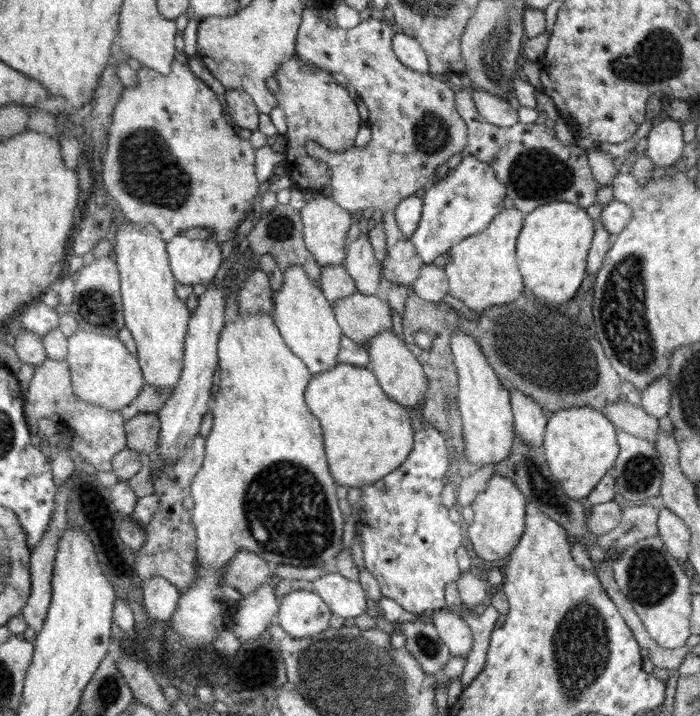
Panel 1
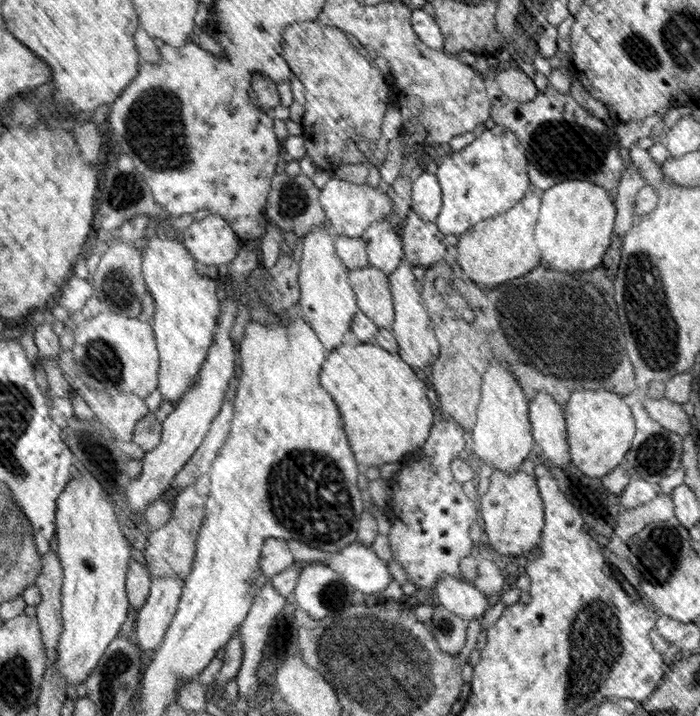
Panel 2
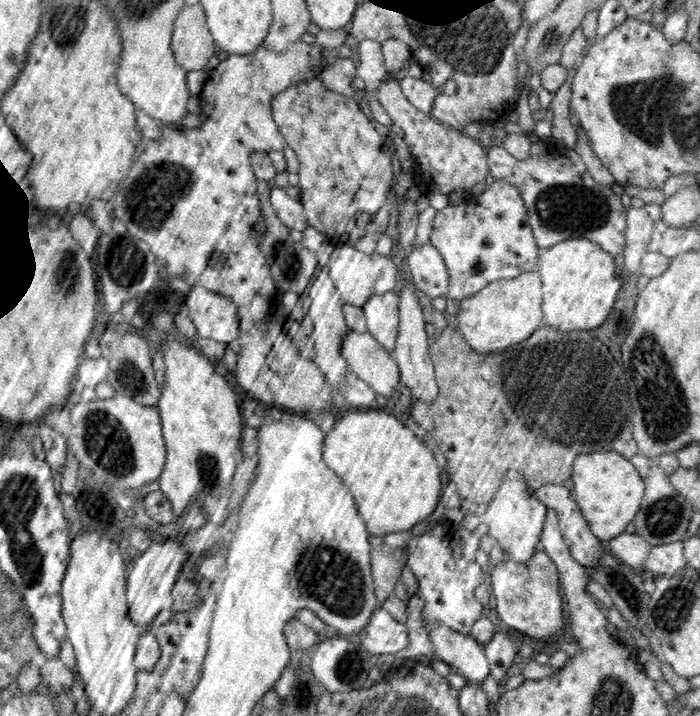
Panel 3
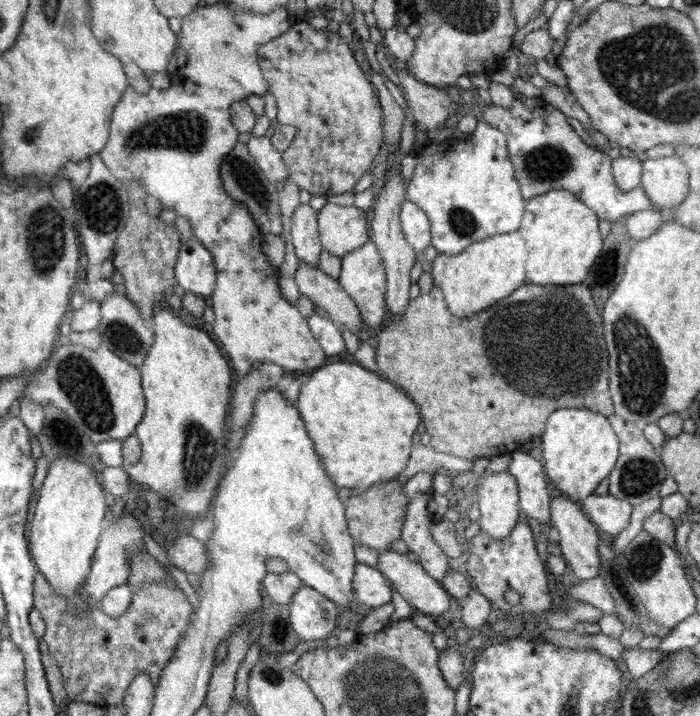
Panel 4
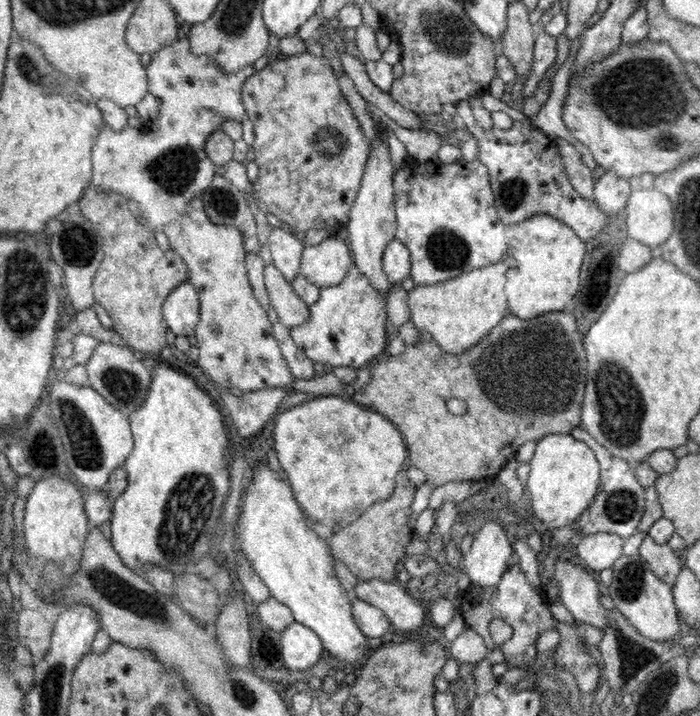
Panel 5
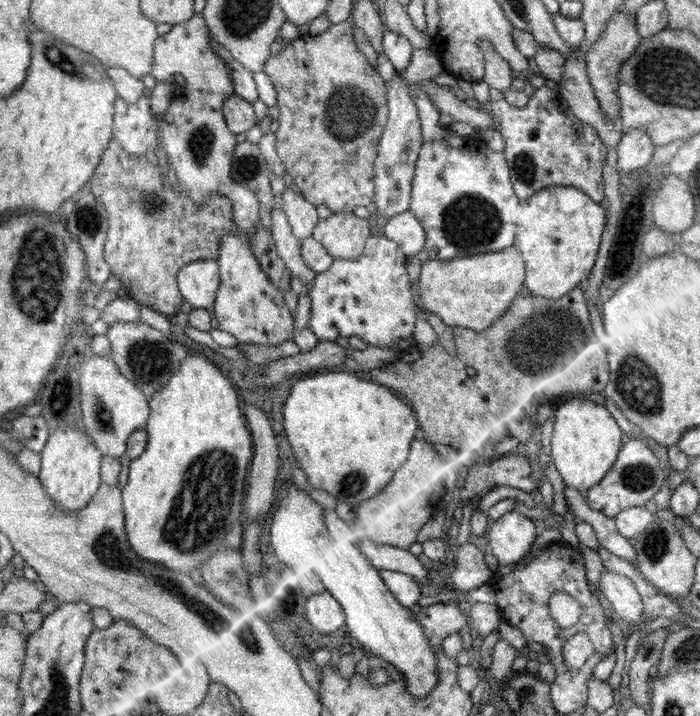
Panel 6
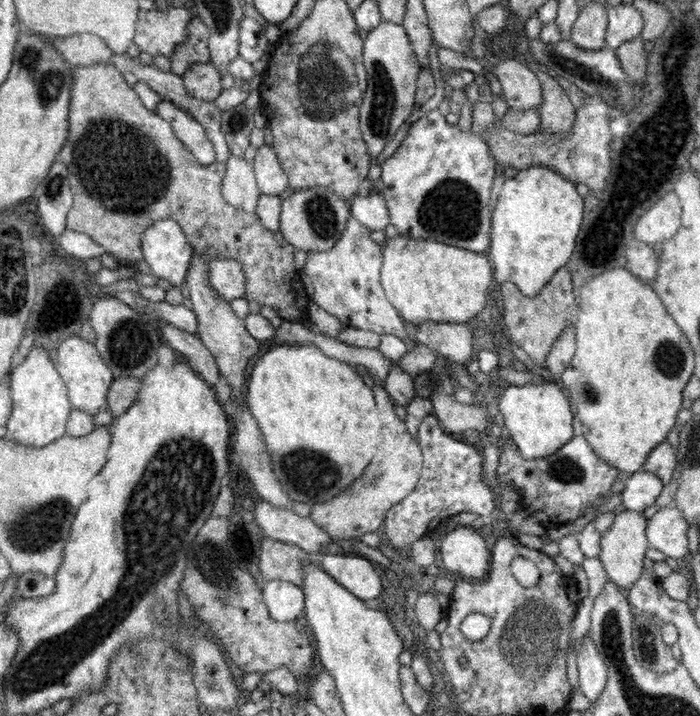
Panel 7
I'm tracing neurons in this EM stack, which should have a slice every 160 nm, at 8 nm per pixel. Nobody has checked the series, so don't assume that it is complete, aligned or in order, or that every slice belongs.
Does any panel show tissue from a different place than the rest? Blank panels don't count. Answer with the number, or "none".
none

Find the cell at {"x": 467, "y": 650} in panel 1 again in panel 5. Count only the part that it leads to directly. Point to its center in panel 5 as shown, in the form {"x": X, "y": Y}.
{"x": 403, "y": 612}

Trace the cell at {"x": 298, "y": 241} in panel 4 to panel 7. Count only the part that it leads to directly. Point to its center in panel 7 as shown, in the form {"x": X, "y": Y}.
{"x": 267, "y": 168}

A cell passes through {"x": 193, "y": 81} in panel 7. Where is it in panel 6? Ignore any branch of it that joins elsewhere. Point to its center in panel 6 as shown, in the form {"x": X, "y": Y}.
{"x": 240, "y": 118}

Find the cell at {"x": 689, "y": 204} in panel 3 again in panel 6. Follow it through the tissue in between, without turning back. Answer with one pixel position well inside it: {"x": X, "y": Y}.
{"x": 673, "y": 208}

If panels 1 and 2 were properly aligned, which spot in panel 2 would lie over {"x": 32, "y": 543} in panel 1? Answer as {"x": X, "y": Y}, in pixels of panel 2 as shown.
{"x": 47, "y": 517}

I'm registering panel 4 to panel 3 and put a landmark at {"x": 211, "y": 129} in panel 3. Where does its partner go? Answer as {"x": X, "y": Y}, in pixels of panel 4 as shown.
{"x": 194, "y": 78}

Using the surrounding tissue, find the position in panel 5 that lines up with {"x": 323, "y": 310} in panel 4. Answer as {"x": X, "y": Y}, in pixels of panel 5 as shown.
{"x": 304, "y": 342}

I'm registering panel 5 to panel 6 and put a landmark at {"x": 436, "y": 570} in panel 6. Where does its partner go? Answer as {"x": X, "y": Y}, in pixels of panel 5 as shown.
{"x": 417, "y": 604}

